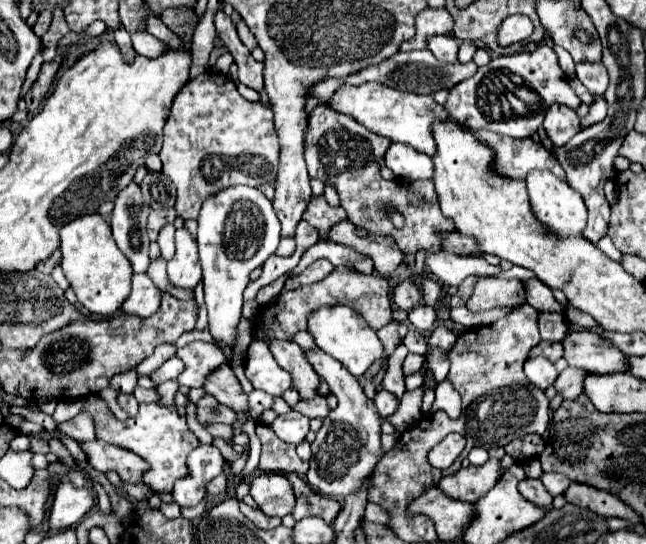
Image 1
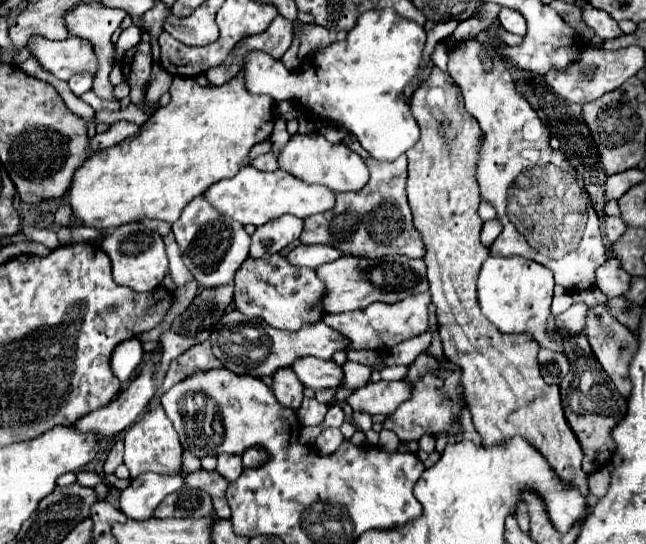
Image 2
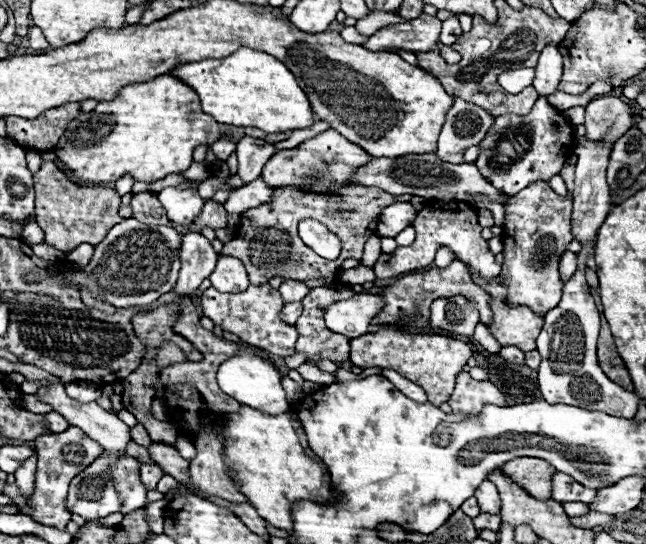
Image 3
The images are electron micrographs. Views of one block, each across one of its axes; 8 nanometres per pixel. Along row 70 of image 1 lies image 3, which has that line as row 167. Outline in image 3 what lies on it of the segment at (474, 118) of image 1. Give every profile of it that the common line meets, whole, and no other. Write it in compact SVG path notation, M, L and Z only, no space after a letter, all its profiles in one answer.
M538 98L532 112L526 116L506 114L498 116L480 144L476 166L480 174L500 192L520 192L536 180L550 180L556 176L574 146L574 124L544 98Z

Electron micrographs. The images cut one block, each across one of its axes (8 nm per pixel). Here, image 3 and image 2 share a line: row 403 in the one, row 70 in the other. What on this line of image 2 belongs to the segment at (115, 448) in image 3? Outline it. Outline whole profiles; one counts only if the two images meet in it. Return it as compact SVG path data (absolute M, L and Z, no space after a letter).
M30 36L26 48L32 58L38 60L40 68L56 78L68 80L80 70L96 72L96 56L82 38L68 36L66 40L48 40L44 36Z

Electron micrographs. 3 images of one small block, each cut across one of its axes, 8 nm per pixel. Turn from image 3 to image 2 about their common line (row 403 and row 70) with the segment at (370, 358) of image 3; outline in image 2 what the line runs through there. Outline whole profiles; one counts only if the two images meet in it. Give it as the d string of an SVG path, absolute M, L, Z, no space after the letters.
M438 66L432 68L430 76L418 86L410 100L412 114L422 130L420 140L412 150L406 152L408 156L408 202L412 208L414 228L420 232L424 242L424 264L428 272L428 284L432 294L432 304L436 306L436 318L440 328L440 338L444 344L444 356L462 366L462 386L464 394L468 396L468 408L472 412L472 420L476 430L482 436L482 446L496 446L502 444L506 438L522 436L530 440L534 448L548 460L552 472L560 478L562 484L574 486L586 500L590 498L588 492L588 474L582 470L582 448L564 418L564 410L560 404L558 386L550 386L544 382L536 354L540 344L530 336L530 332L522 334L504 334L490 320L486 320L478 308L476 300L476 280L484 260L490 256L490 250L480 242L482 220L478 218L476 210L480 204L478 184L474 180L474 160L478 154L478 144L482 144L482 130L474 116L470 116L462 104L462 94L458 86L450 78L450 74L442 72Z

